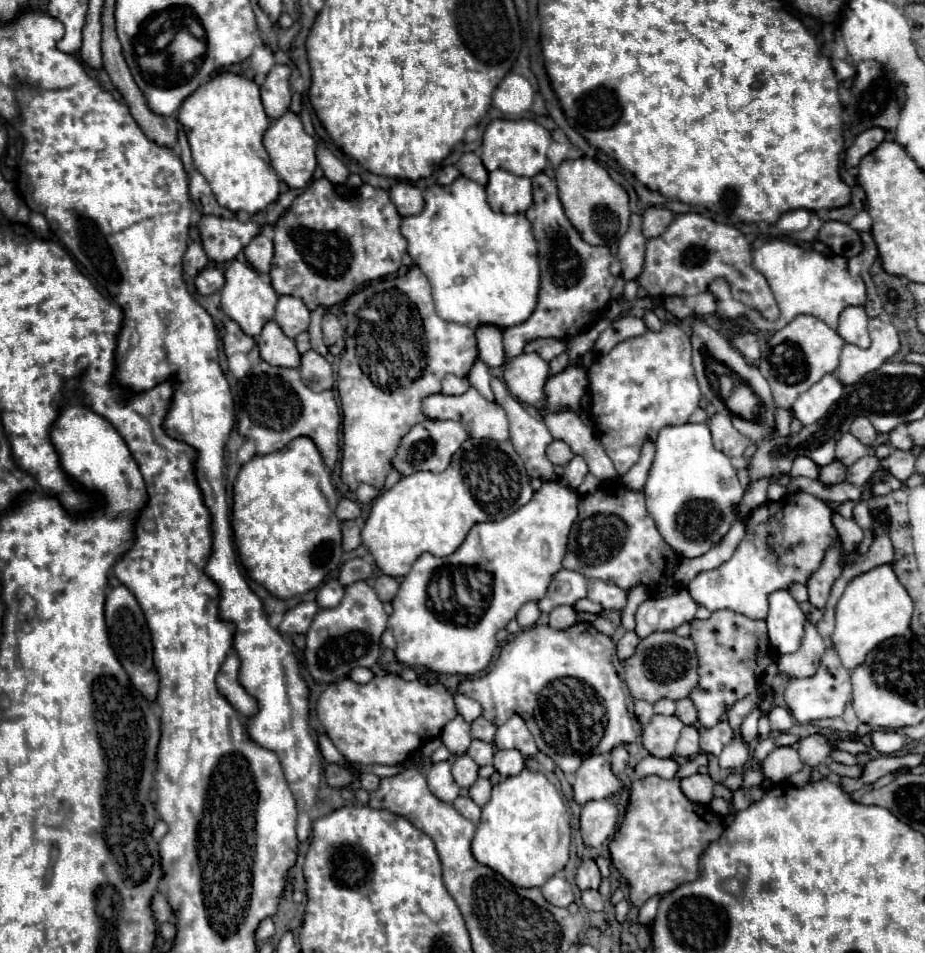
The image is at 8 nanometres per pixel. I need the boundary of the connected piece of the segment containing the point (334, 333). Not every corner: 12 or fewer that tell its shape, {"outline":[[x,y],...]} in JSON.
{"outline":[[326,313],[322,321],[324,343],[330,347],[344,337],[336,315]]}

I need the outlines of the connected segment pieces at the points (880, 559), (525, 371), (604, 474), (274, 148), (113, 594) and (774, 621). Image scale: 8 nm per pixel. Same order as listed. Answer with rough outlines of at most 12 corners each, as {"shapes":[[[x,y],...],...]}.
{"shapes":[[[876,533],[868,553],[842,569],[830,597],[840,597],[854,577],[892,563],[888,533]],[[538,353],[506,363],[510,393],[528,405],[542,401],[550,363]],[[574,411],[544,413],[554,439],[586,459],[600,481],[618,473],[600,439]],[[286,111],[264,133],[274,171],[304,189],[316,169],[316,143]],[[108,591],[112,649],[134,687],[154,701],[158,675],[134,595]],[[788,591],[770,595],[768,637],[780,653],[794,653],[806,615]]]}

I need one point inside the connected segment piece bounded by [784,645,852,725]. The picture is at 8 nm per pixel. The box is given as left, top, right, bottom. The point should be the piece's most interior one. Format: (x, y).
(825, 694)

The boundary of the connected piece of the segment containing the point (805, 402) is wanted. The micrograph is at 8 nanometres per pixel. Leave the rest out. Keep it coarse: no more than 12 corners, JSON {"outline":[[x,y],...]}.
{"outline":[[826,375],[794,401],[790,417],[812,425],[840,399],[842,383]]}

